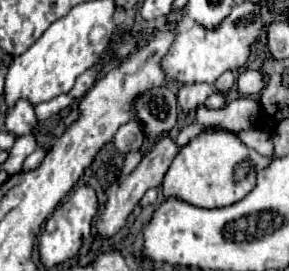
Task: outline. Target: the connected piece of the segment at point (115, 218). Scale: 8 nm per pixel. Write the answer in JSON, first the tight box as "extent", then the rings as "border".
{"extent":[96,135,182,239],"border":[[[168,135],[160,137],[160,139],[156,141],[156,145],[152,147],[152,151],[140,161],[140,165],[136,167],[136,171],[132,171],[128,177],[124,177],[124,179],[108,193],[108,201],[106,201],[106,205],[102,207],[102,211],[100,211],[100,215],[98,215],[98,221],[96,221],[96,231],[98,231],[98,235],[100,235],[102,239],[110,239],[112,235],[116,235],[116,233],[126,225],[128,215],[132,213],[132,209],[136,207],[136,203],[142,199],[142,195],[144,195],[148,189],[162,185],[162,179],[164,179],[166,171],[170,169],[174,157],[180,153],[180,149],[182,149],[182,147],[176,145],[176,141],[174,141],[172,137],[168,137]]]}

